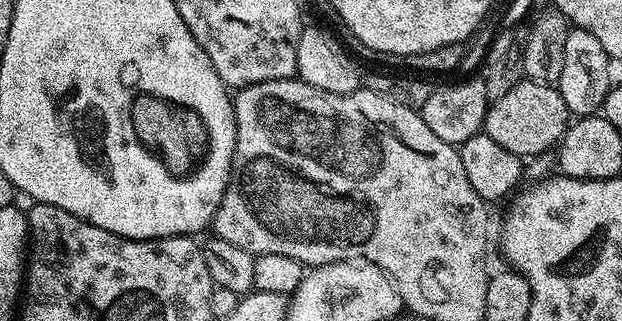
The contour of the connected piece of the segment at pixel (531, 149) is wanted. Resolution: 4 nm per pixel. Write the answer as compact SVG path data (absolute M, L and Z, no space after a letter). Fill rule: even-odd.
M521 80L503 97L491 101L490 107L486 109L482 130L492 136L496 144L508 148L508 152L529 160L553 151L566 134L566 128L571 121L570 109L568 104L564 104L564 96L560 96L557 85Z

